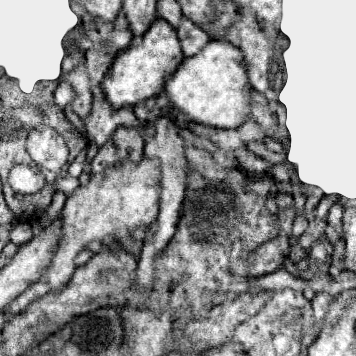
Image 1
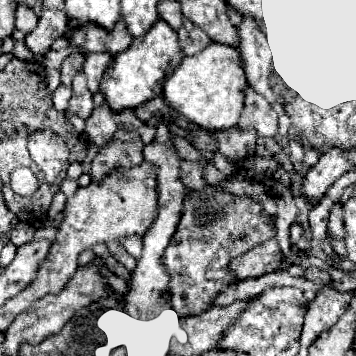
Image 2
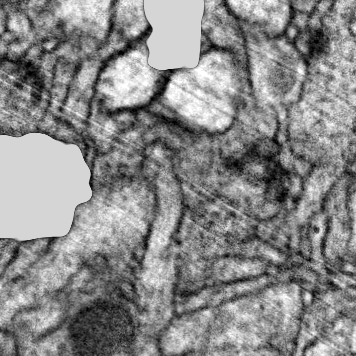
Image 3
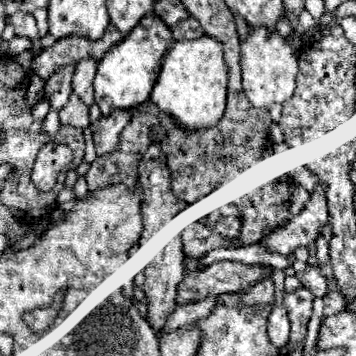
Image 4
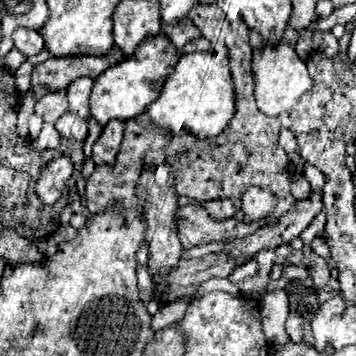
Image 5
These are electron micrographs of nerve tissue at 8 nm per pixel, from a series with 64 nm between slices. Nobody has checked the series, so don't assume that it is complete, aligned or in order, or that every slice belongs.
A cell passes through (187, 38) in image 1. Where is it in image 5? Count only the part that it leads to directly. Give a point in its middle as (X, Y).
(201, 45)

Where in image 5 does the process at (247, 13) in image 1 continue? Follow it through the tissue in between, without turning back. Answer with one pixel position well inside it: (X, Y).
(281, 77)

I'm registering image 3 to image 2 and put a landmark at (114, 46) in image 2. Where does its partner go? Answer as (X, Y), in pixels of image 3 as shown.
(110, 47)

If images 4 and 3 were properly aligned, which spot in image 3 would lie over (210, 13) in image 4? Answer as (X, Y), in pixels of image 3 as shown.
(218, 26)

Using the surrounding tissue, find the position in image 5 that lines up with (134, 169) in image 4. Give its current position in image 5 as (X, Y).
(133, 177)

